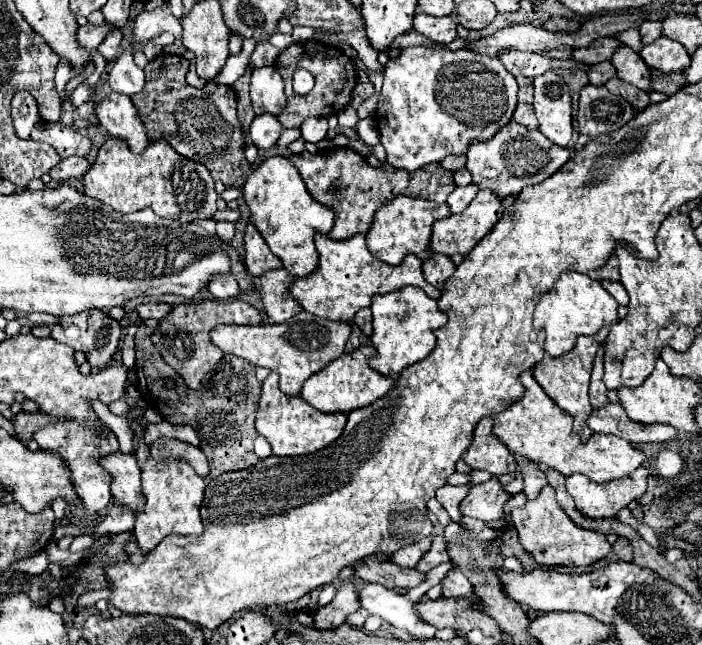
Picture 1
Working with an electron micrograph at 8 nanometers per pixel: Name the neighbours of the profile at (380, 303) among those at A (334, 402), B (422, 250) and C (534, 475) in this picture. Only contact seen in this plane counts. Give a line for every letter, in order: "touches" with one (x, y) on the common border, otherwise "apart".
A: touches (376, 370)
B: apart
C: apart

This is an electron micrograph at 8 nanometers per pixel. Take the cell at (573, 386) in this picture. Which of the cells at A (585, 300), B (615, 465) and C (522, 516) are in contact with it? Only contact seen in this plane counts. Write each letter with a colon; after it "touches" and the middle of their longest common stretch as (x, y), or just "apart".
A: touches (572, 348)
B: touches (561, 408)
C: apart

